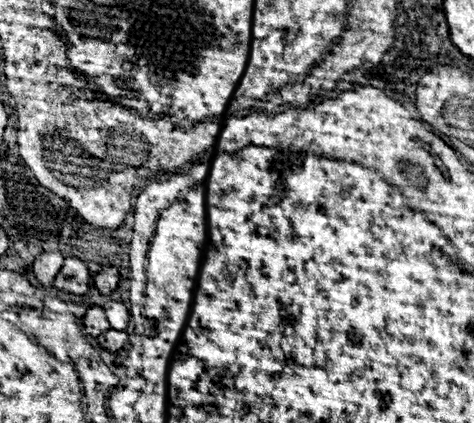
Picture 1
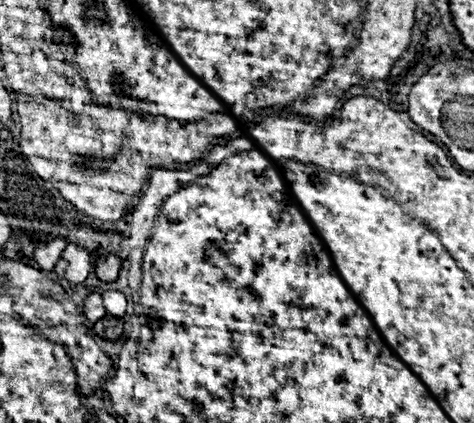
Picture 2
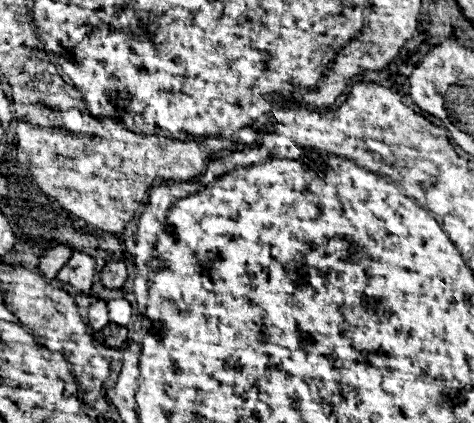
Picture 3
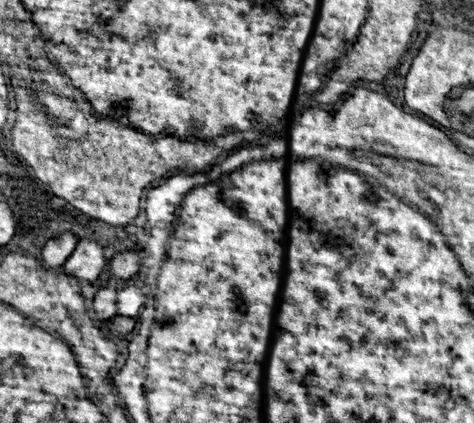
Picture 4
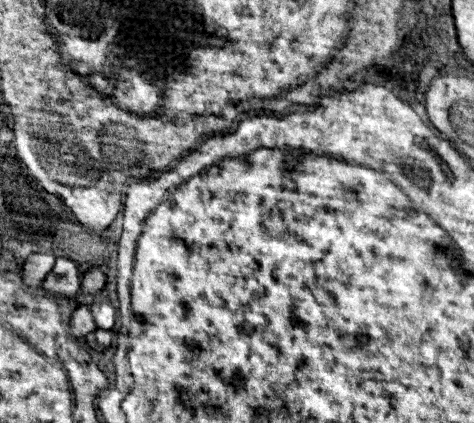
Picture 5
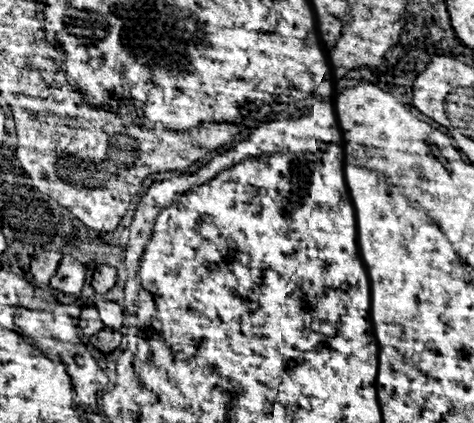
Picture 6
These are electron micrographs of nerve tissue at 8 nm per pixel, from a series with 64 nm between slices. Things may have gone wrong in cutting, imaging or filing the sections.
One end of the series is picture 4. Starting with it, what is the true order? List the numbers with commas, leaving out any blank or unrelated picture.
4, 3, 2, 6, 1, 5

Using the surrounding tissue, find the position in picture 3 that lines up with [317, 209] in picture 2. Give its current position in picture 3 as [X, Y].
[336, 208]

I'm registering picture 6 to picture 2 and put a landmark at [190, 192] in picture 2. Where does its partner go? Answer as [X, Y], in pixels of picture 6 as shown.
[191, 201]

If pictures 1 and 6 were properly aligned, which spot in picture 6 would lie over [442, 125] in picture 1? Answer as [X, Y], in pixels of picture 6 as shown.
[443, 121]

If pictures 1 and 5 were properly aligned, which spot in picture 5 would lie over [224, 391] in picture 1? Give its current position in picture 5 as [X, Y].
[235, 393]

